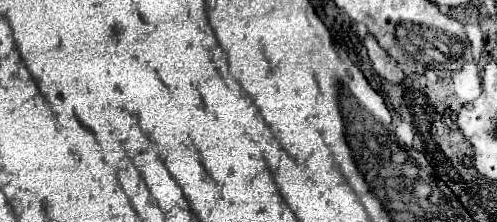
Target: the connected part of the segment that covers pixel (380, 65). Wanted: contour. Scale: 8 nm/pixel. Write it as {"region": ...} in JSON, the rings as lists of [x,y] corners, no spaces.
{"region":[[[366,34],[364,46],[366,46],[366,50],[368,50],[368,56],[370,56],[370,60],[372,60],[374,70],[376,70],[384,80],[396,84],[396,82],[400,82],[400,80],[404,78],[402,72],[396,74],[396,70],[398,70],[398,68],[396,68],[396,62],[392,60],[392,56],[390,56],[384,48],[380,48],[380,44],[376,42],[376,38],[374,38],[372,34]]]}

